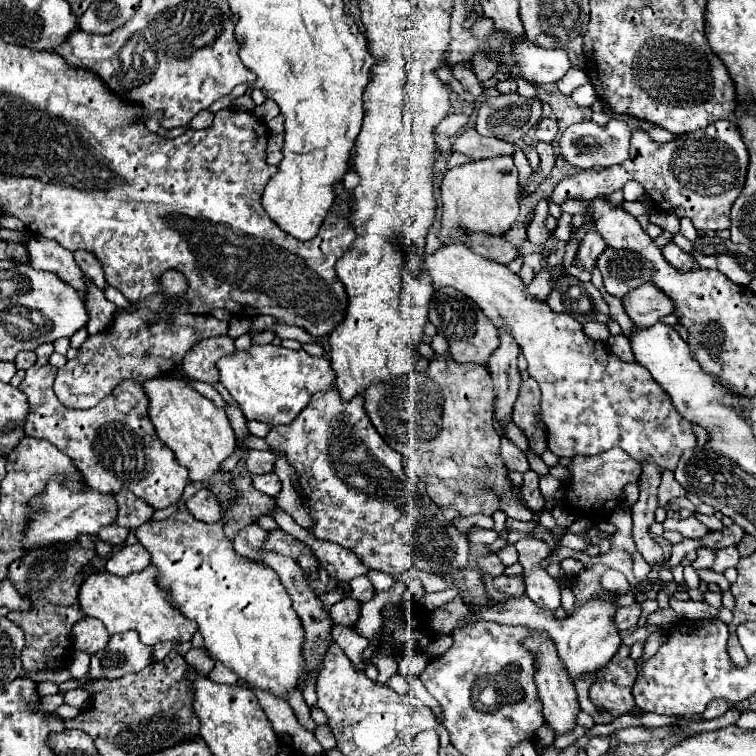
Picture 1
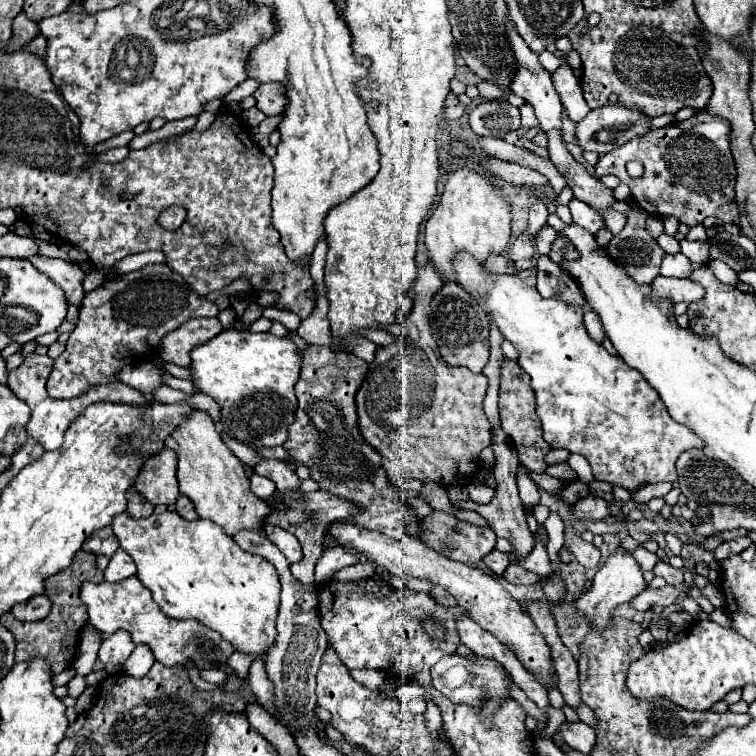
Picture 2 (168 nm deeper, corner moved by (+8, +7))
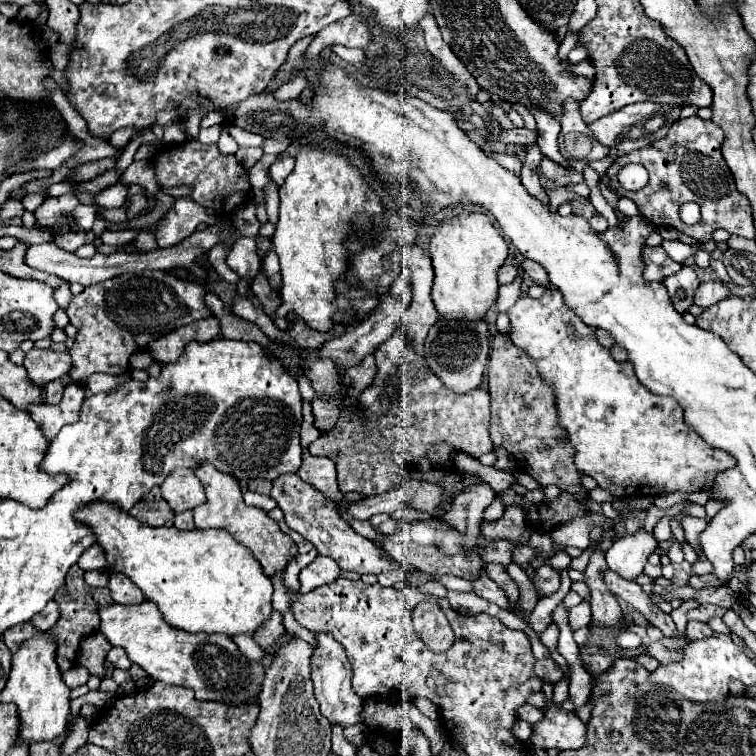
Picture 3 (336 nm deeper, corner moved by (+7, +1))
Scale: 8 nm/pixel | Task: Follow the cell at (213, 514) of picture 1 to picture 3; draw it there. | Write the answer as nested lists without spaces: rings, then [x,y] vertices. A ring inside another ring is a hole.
[[[191,511],[177,513],[177,515],[175,515],[175,527],[177,527],[177,529],[195,529],[193,513],[191,513]]]

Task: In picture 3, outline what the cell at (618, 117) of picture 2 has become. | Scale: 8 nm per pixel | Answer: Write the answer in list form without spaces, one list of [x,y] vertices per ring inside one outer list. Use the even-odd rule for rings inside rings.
[[[643,101],[635,103],[629,107],[623,107],[607,117],[601,117],[589,125],[589,129],[595,133],[599,143],[603,143],[609,149],[617,149],[621,155],[631,153],[641,147],[649,147],[653,141],[661,139],[667,135],[669,127],[679,119],[681,115],[681,105],[671,105],[671,103],[653,103],[653,101]]]

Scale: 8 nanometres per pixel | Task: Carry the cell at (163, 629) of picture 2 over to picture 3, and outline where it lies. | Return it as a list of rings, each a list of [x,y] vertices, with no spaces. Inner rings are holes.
[[[143,601],[141,605],[109,605],[99,609],[101,627],[99,631],[115,647],[123,647],[153,681],[173,683],[189,687],[201,701],[219,701],[233,707],[259,703],[261,683],[265,679],[265,665],[245,661],[245,655],[237,649],[225,635],[205,635],[205,633],[185,633],[171,627],[161,619],[157,605]]]

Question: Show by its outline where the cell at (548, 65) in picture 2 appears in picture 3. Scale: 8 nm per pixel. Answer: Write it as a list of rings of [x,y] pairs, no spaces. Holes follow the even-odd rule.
[[[581,61],[577,65],[569,65],[569,71],[575,75],[583,75],[583,77],[595,77],[595,67],[591,61]]]

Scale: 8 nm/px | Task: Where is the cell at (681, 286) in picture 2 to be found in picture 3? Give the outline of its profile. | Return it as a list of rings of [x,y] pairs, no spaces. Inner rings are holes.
[[[707,281],[707,283],[701,283],[697,293],[695,293],[695,303],[701,305],[701,307],[711,307],[713,303],[719,303],[721,299],[727,299],[731,297],[731,289],[729,285],[721,283],[721,281]]]

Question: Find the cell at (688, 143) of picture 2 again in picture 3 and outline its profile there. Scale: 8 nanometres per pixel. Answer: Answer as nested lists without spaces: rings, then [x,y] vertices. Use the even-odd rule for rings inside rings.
[[[693,115],[689,119],[679,119],[669,127],[667,135],[641,151],[633,151],[629,155],[621,155],[607,169],[607,175],[615,189],[635,201],[639,213],[649,219],[657,227],[675,227],[677,231],[705,243],[711,239],[715,229],[725,229],[731,235],[739,235],[745,239],[755,239],[755,227],[751,217],[751,207],[745,195],[741,195],[735,187],[729,167],[721,155],[723,129],[711,121],[703,121]],[[627,163],[639,163],[649,173],[649,183],[639,191],[627,191],[619,185],[617,173]],[[683,203],[697,203],[701,207],[701,221],[697,225],[685,225],[679,219],[679,207]]]

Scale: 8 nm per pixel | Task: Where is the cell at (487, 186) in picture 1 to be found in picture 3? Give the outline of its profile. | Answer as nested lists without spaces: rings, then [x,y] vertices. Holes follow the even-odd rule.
[[[463,213],[439,225],[429,255],[435,269],[431,299],[441,319],[485,319],[497,301],[497,269],[507,259],[507,243],[483,213]]]

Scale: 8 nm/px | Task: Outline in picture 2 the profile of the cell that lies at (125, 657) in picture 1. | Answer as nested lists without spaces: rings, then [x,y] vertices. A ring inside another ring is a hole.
[[[116,631],[112,635],[108,635],[102,645],[100,645],[100,653],[98,653],[98,661],[102,665],[112,665],[112,667],[120,667],[124,665],[124,661],[132,655],[136,645],[132,645],[130,633],[124,631]]]

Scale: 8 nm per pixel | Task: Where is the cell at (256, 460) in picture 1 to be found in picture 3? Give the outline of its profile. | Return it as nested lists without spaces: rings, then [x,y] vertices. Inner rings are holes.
[[[281,475],[279,479],[275,479],[271,497],[277,501],[277,507],[283,511],[287,527],[297,531],[309,543],[313,543],[319,555],[327,555],[335,559],[341,571],[351,571],[357,575],[363,575],[363,573],[379,575],[381,571],[389,571],[399,565],[395,559],[393,561],[383,559],[381,547],[375,547],[369,539],[357,535],[351,529],[351,525],[345,519],[341,519],[337,505],[331,499],[327,499],[321,491],[317,491],[313,485],[299,479],[297,475]]]

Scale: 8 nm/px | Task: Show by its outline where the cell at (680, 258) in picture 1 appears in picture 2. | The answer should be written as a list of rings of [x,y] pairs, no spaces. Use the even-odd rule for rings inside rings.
[[[682,253],[664,255],[660,275],[664,275],[664,277],[688,277],[690,271],[692,271],[692,265],[690,265],[690,259],[686,255],[682,255]]]

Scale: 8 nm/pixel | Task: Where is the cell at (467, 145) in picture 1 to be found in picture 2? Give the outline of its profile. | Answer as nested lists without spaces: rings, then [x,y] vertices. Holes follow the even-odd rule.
[[[478,137],[478,143],[482,147],[482,151],[490,157],[502,159],[502,161],[510,161],[510,163],[518,163],[524,167],[532,167],[536,171],[540,171],[542,175],[546,175],[556,194],[559,194],[567,185],[563,175],[559,173],[558,169],[550,163],[550,159],[542,159],[536,153],[522,149],[518,145],[506,143],[502,139],[490,139],[490,137]]]

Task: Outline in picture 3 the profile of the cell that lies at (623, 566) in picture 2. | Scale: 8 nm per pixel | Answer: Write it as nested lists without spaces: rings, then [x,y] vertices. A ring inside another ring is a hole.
[[[639,529],[633,535],[625,535],[615,539],[613,545],[607,549],[607,563],[609,569],[619,573],[625,579],[633,579],[643,571],[647,557],[657,549],[657,539],[653,533]]]

